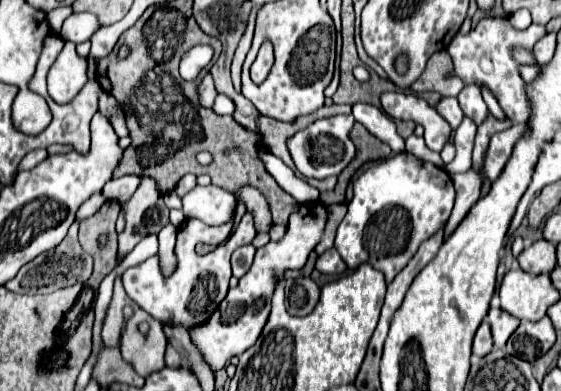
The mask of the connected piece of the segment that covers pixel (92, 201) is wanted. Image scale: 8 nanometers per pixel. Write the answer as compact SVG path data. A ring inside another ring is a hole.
M97 192L97 194L93 194L79 210L77 210L77 220L85 220L85 218L89 218L91 214L95 214L99 208L101 208L101 204L105 202L105 198Z

